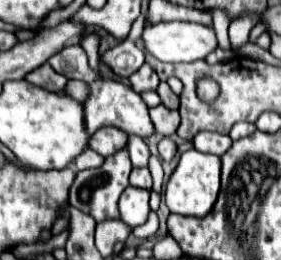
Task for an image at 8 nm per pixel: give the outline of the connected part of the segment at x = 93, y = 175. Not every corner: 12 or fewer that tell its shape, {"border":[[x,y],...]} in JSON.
{"border":[[127,149],[103,167],[79,171],[71,207],[97,223],[121,219],[117,201],[129,187]]}

